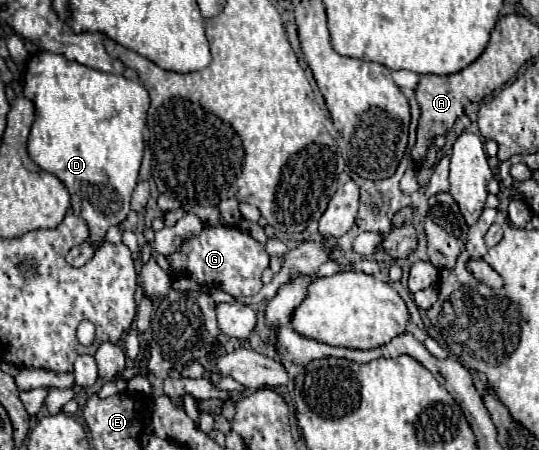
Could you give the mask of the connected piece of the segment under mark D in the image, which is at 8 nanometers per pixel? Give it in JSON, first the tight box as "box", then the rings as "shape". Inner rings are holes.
{"box":[24,51,150,267],"shape":[[[42,51],[34,53],[26,63],[24,97],[28,97],[36,109],[34,123],[26,141],[30,159],[44,171],[56,175],[66,185],[72,199],[72,211],[80,215],[90,227],[86,243],[72,247],[66,255],[66,261],[70,265],[82,267],[92,259],[96,247],[106,241],[108,227],[120,225],[130,213],[130,197],[138,183],[138,169],[144,151],[142,133],[146,127],[146,111],[150,105],[148,91],[138,81],[114,73],[102,73],[76,61],[68,61],[64,55]]]}

